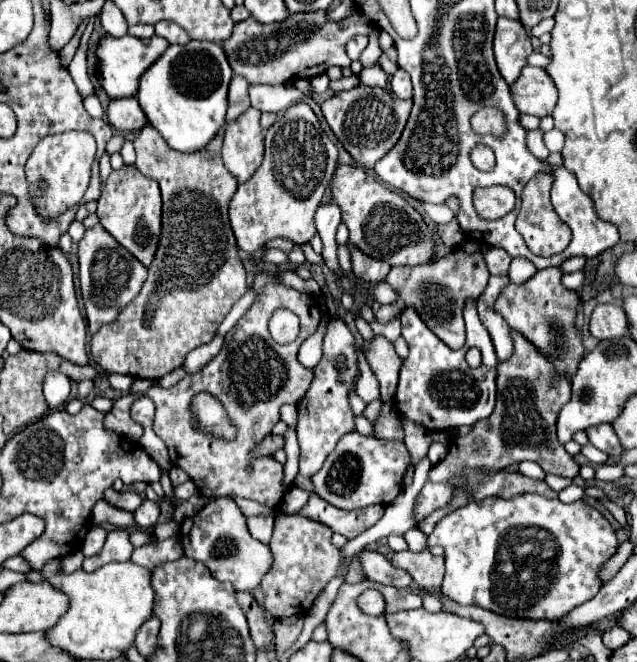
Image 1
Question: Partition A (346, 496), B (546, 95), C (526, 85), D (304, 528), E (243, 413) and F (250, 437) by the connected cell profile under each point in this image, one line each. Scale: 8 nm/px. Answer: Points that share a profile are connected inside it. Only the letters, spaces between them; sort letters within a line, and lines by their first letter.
A
B C
D
E F

